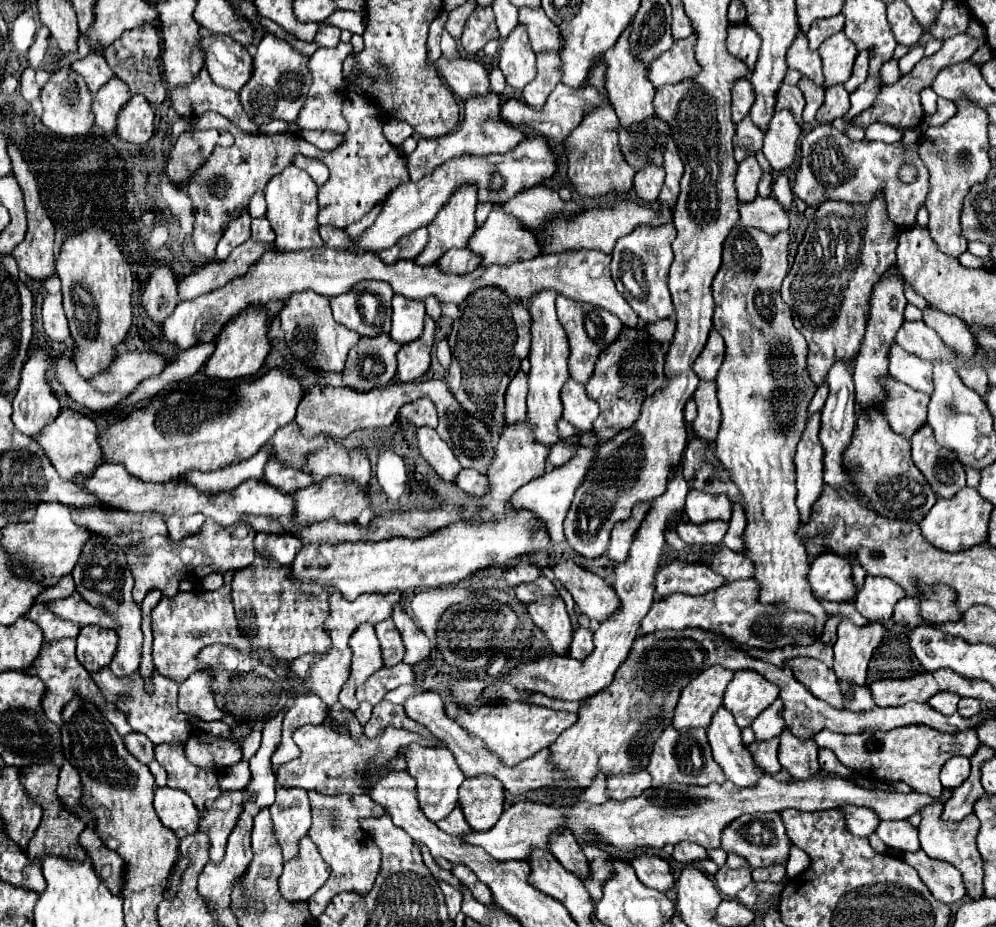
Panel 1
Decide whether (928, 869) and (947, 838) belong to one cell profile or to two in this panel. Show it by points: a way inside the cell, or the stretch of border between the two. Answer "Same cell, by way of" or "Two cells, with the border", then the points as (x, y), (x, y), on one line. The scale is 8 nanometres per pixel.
Two cells, with the border (921, 849), (931, 859), (952, 864), (962, 873), (966, 898)

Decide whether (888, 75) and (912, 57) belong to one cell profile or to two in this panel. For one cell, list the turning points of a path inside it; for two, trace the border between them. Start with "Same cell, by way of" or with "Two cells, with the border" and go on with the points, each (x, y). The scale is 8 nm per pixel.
Two cells, with the border (898, 62), (901, 74), (903, 74), (903, 76)

